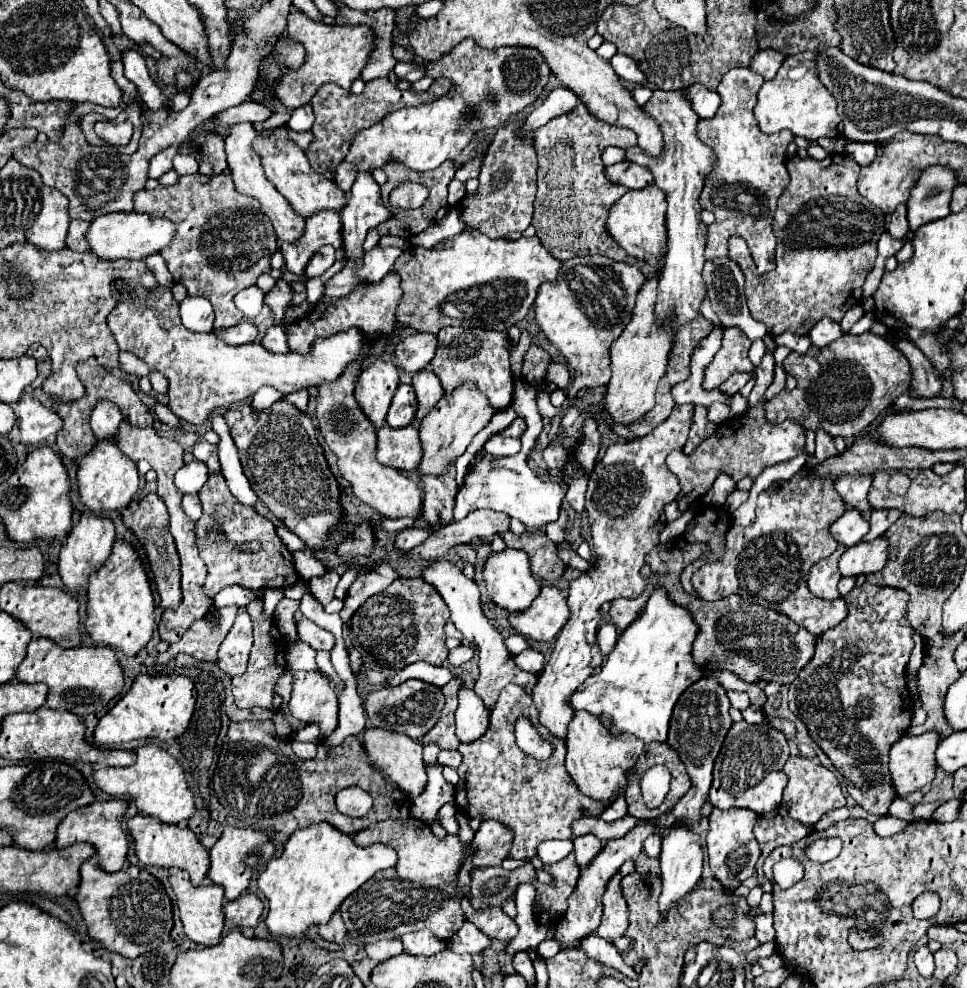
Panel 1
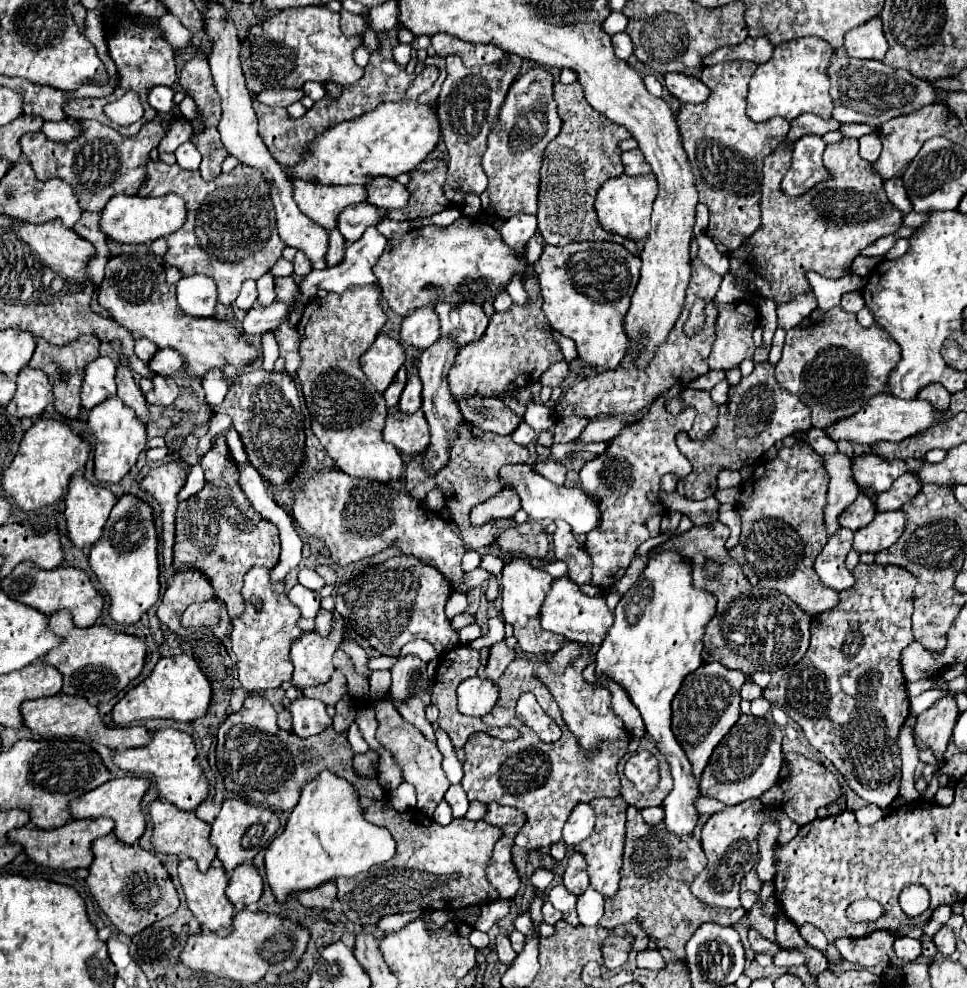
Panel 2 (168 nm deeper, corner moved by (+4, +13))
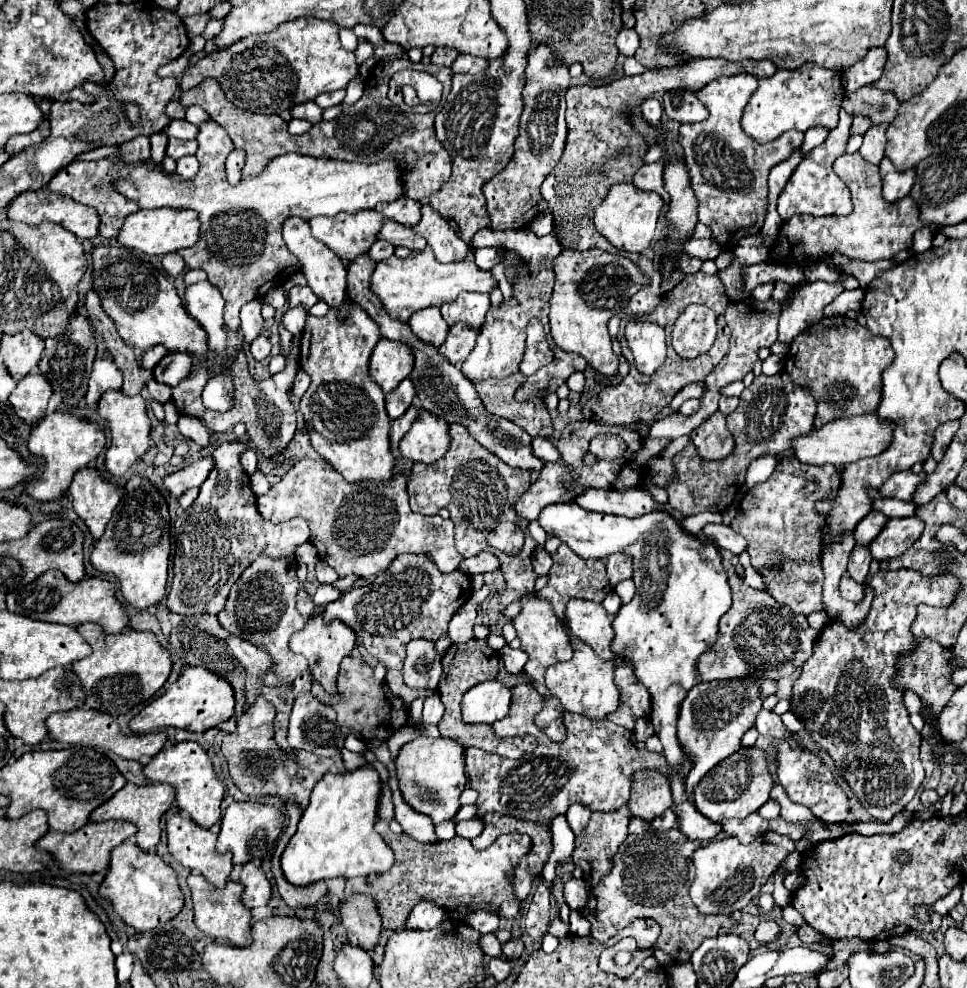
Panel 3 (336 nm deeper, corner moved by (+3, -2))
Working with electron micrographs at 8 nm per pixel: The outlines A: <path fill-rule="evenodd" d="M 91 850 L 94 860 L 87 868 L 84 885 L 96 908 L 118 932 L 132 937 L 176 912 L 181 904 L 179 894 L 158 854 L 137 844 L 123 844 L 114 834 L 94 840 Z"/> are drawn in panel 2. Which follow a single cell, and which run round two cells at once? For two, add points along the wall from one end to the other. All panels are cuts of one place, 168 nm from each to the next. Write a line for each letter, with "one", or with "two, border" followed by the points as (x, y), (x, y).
A: one

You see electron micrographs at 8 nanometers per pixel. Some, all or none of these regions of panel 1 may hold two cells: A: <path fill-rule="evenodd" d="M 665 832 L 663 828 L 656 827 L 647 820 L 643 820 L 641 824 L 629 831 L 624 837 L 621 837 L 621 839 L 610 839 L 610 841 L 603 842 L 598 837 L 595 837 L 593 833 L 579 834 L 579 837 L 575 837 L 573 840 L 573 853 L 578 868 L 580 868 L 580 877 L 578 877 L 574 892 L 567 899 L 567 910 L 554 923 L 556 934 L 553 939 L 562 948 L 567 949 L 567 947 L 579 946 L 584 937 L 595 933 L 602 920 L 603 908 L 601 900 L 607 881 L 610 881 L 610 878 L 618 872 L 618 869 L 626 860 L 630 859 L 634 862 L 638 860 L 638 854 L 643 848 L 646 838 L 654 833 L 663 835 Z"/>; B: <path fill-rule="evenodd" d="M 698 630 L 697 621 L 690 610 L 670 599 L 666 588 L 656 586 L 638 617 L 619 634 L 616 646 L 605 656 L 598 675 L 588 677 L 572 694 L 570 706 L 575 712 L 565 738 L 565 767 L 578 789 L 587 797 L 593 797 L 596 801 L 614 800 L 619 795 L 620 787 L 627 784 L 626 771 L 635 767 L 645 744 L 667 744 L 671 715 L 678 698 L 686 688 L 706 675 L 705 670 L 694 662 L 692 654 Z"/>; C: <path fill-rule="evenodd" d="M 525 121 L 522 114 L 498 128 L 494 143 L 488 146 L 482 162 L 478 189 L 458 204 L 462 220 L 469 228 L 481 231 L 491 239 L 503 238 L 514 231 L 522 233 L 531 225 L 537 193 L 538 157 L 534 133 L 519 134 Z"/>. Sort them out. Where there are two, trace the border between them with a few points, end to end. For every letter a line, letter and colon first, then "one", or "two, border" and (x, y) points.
A: two, border (603, 842), (600, 850), (585, 866), (580, 868)
B: two, border (575, 711), (584, 709), (592, 712), (612, 732), (631, 732), (644, 744)
C: one

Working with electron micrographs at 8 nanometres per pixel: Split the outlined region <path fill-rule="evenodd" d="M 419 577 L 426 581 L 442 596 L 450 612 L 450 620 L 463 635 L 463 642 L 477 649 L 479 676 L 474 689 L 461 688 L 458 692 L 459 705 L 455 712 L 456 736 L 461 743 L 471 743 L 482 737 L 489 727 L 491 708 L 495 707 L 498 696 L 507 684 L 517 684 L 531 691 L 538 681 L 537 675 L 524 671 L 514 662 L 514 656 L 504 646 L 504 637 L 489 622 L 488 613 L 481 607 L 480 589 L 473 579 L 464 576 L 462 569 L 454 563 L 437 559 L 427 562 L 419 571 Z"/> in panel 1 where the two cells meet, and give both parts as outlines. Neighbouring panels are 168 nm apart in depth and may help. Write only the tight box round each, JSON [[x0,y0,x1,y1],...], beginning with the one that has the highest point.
[[419,558,538,707],[455,688,491,743]]

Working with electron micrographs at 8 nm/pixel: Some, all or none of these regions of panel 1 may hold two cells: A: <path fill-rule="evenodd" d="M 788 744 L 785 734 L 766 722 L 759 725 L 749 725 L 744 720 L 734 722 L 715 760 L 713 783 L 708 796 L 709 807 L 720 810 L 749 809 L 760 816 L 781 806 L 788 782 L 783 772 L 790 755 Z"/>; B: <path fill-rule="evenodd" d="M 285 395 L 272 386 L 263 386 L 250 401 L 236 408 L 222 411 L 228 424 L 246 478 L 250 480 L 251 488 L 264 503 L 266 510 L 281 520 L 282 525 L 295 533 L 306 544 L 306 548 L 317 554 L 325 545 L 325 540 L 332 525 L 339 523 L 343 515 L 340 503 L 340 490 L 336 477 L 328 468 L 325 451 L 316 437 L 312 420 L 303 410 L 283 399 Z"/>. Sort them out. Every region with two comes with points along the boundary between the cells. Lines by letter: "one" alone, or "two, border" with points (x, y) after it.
A: one
B: two, border (282, 399), (272, 402), (258, 413), (253, 410), (250, 401)

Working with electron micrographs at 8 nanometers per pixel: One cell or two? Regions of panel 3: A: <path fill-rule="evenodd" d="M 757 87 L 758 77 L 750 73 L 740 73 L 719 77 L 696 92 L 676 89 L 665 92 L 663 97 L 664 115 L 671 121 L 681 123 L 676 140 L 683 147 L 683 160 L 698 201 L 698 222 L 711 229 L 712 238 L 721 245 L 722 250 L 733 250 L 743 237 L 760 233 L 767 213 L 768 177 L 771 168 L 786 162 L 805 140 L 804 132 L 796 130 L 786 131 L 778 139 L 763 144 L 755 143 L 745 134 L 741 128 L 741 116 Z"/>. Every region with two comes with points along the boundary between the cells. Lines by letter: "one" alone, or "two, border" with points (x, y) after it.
A: two, border (695, 92), (694, 94), (708, 110), (708, 114), (699, 122), (681, 124)

